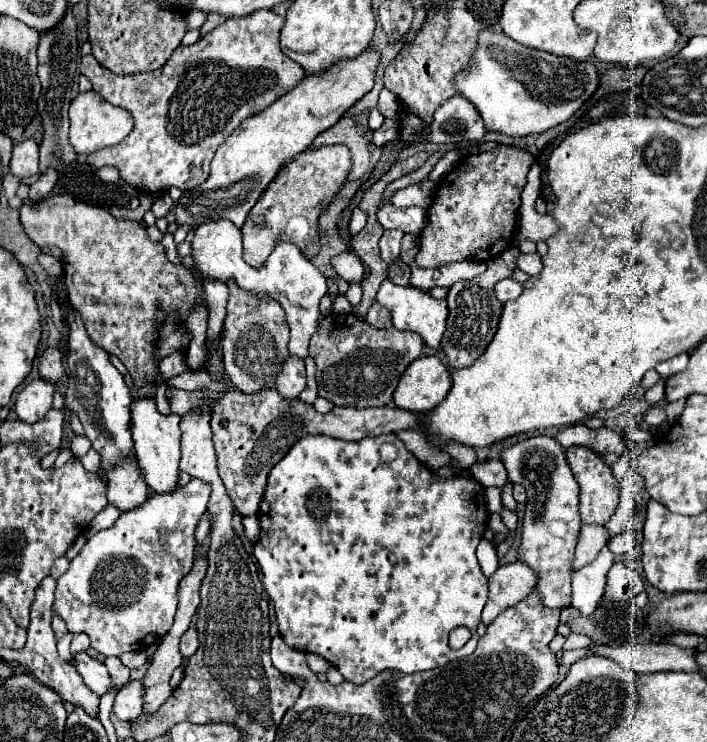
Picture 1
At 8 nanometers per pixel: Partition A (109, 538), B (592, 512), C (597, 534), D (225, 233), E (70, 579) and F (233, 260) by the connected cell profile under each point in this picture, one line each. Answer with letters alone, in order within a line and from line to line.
A E
B
C
D F

